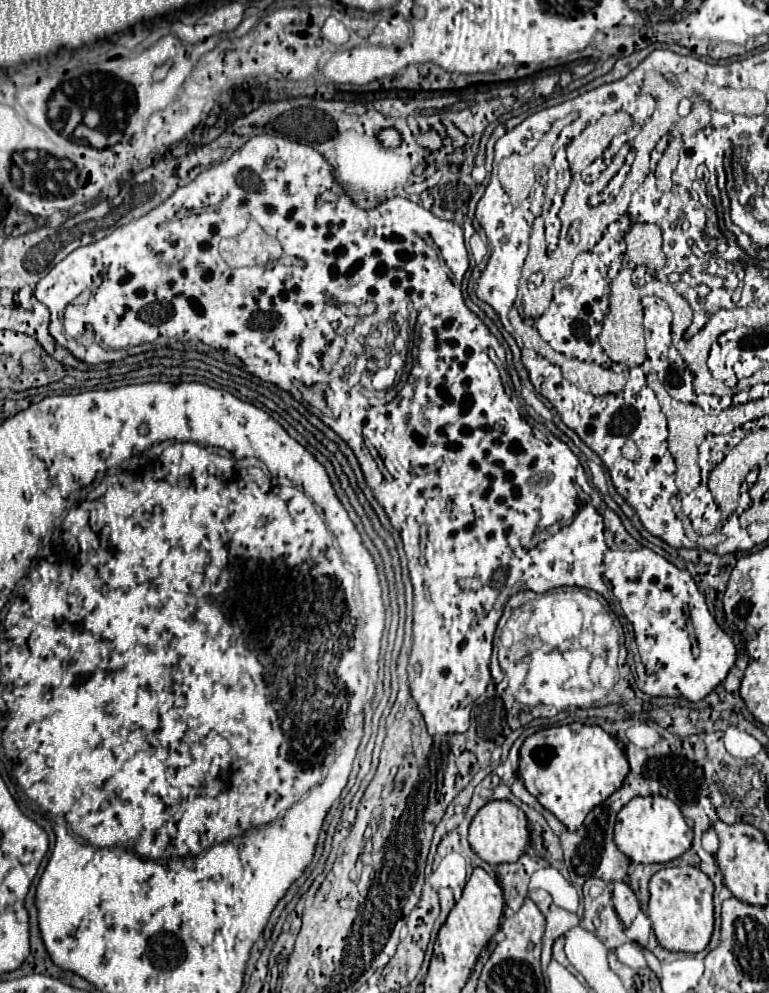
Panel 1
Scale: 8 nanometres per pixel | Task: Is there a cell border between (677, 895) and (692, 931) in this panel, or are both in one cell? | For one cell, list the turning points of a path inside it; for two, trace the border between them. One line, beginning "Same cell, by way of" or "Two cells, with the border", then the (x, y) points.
Same cell, by way of (685, 913)

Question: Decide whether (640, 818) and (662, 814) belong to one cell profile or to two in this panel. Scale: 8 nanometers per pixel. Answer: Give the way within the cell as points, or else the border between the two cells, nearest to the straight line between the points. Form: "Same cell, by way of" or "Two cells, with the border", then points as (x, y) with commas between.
Same cell, by way of (651, 820)

